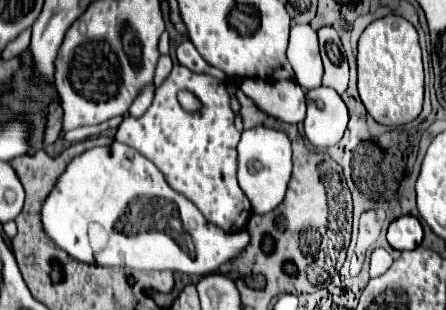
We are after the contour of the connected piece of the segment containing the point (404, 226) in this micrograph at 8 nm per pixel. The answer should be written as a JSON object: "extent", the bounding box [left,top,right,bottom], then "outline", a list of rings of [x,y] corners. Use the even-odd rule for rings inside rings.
{"extent":[387,215,423,251],"outline":[[[403,215],[395,219],[387,229],[387,241],[397,251],[415,249],[421,243],[421,239],[423,239],[423,227],[419,219],[413,215]]]}

